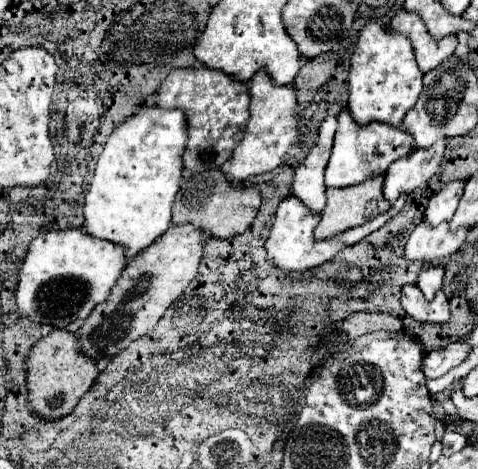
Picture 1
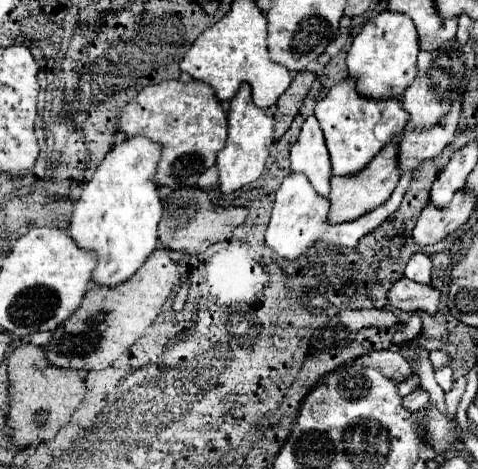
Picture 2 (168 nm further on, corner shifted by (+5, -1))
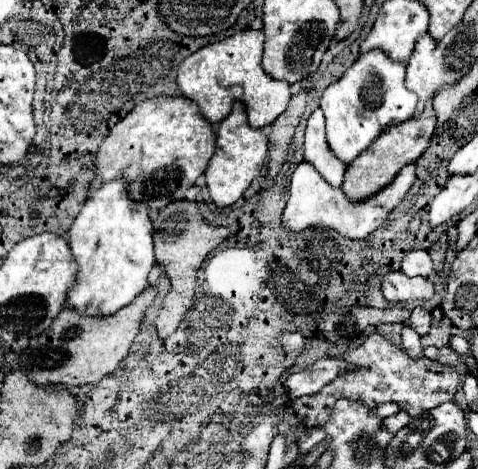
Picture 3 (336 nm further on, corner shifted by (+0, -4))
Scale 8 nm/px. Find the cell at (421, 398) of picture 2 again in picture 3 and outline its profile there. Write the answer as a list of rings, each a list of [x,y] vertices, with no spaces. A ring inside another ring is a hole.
[[[400,410],[398,414],[394,414],[394,416],[388,416],[388,418],[384,420],[384,424],[390,428],[390,432],[392,432],[392,434],[396,434],[396,432],[398,432],[400,428],[404,428],[408,422],[410,422],[410,414],[408,414],[408,412],[404,414],[402,410]]]

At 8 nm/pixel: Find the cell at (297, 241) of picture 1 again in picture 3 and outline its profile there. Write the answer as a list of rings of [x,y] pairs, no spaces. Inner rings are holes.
[[[300,162],[292,174],[288,204],[282,214],[282,228],[288,234],[296,236],[296,234],[302,234],[306,228],[318,226],[318,228],[336,230],[344,238],[364,240],[374,230],[378,230],[388,220],[388,214],[404,200],[404,196],[408,194],[410,186],[416,178],[414,172],[416,172],[416,164],[408,164],[406,168],[402,168],[402,172],[396,176],[396,180],[384,188],[384,192],[378,192],[378,196],[374,196],[374,200],[366,200],[366,204],[350,204],[350,202],[346,202],[346,196],[342,196],[342,188],[338,188],[338,190],[330,188],[330,184],[326,184],[326,180],[322,180],[322,176],[316,172],[316,168],[312,164]]]

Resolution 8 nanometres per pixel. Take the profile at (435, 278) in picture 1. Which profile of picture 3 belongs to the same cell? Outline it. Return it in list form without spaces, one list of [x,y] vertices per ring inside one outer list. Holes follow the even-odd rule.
[[[426,250],[408,252],[402,260],[402,272],[406,276],[422,276],[428,278],[432,274],[432,258]]]

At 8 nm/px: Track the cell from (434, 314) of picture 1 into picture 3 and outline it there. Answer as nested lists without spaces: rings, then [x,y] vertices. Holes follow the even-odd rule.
[[[390,272],[382,276],[382,294],[390,302],[430,300],[434,284],[428,278],[408,278],[404,272]]]

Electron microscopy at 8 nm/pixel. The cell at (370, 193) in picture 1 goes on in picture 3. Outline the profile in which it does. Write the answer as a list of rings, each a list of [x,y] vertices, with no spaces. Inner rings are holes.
[[[426,102],[426,108],[420,116],[414,116],[414,118],[406,120],[406,124],[398,124],[398,126],[390,128],[390,132],[386,132],[386,136],[380,136],[374,142],[374,148],[370,148],[370,152],[362,152],[362,156],[358,156],[358,160],[354,160],[354,164],[350,164],[346,168],[344,184],[342,184],[346,198],[350,202],[364,202],[364,200],[376,196],[380,190],[384,190],[406,164],[416,162],[422,156],[422,152],[430,146],[434,124],[436,124],[436,120],[434,120],[432,102]]]

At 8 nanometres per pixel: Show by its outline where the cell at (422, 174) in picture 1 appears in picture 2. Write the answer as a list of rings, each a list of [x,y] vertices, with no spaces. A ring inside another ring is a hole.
[[[451,109],[433,129],[425,133],[405,133],[399,143],[399,167],[403,173],[413,171],[421,161],[437,157],[453,139],[459,123],[459,111]]]

